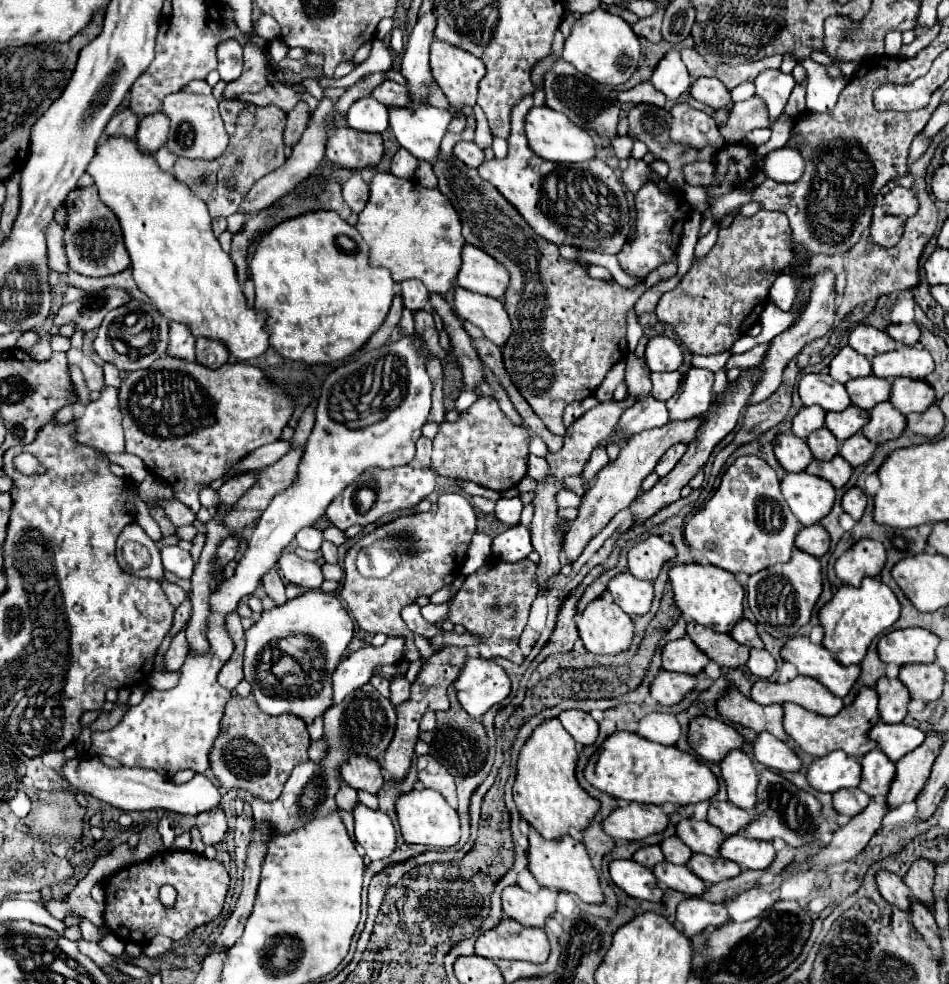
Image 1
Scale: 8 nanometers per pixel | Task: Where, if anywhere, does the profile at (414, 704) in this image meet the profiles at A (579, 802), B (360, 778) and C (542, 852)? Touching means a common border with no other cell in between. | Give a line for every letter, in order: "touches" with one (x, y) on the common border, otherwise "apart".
A: apart
B: touches (382, 770)
C: apart

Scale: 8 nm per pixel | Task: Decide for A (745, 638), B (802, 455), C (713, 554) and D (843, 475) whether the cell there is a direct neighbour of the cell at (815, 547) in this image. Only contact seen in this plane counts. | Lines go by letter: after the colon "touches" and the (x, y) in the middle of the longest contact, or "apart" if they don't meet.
A: apart
B: apart
C: touches (796, 536)
D: apart

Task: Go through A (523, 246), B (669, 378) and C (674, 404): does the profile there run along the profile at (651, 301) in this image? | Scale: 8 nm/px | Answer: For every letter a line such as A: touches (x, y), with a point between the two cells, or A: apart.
A: touches (651, 287)
B: apart
C: apart

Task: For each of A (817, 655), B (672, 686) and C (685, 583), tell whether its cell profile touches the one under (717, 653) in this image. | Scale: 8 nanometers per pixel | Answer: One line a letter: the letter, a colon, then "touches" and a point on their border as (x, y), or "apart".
A: apart
B: apart
C: touches (708, 627)

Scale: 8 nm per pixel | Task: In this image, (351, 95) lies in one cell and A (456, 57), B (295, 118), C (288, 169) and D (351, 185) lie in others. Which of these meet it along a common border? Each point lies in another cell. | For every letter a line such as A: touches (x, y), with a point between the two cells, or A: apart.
A: apart
B: apart
C: touches (337, 110)
D: apart

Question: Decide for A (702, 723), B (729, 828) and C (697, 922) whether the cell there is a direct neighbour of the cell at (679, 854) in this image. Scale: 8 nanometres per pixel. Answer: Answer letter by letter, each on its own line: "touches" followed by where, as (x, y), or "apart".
A: apart
B: apart
C: apart

